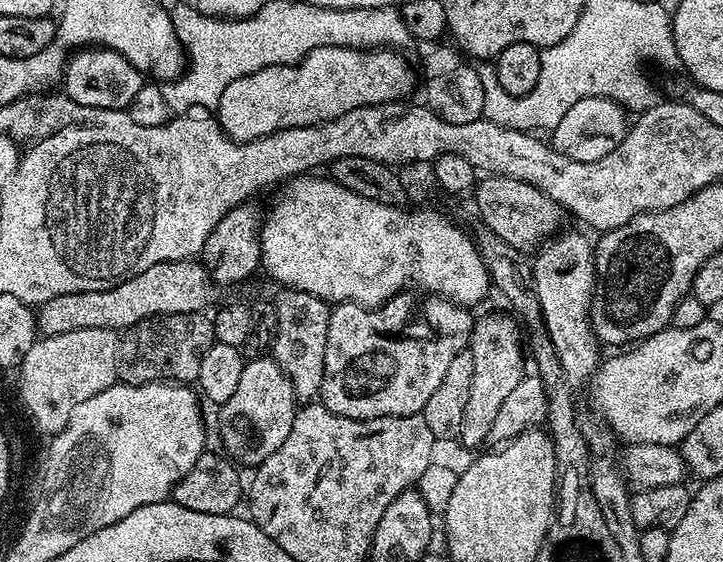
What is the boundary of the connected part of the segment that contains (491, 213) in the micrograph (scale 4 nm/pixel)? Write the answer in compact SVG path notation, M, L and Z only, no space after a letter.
M485 175L474 189L475 196L476 208L480 211L477 212L479 219L483 220L486 226L490 226L490 230L494 230L494 234L498 234L498 238L502 238L506 246L514 246L514 250L518 250L521 254L535 253L540 245L561 231L560 223L566 219L566 213L558 202L554 202L542 190L509 176Z

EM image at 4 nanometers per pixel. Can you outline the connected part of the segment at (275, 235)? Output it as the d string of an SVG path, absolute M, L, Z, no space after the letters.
M305 174L302 176L297 176L287 181L287 183L285 183L283 187L279 189L279 192L280 197L278 197L277 200L273 202L272 209L270 209L269 212L266 212L266 215L263 217L262 223L260 225L260 263L262 265L263 271L268 271L269 274L272 275L278 283L280 283L280 286L283 286L284 288L293 288L294 290L302 290L306 294L314 294L314 298L322 298L323 300L328 301L329 305L332 306L350 303L361 304L364 308L378 308L381 304L385 304L387 300L393 300L395 296L401 295L401 293L403 293L405 290L412 290L408 288L417 288L417 290L420 291L420 294L442 296L444 299L452 301L453 304L458 304L461 306L473 306L472 304L478 303L479 300L487 294L487 292L490 292L488 271L484 265L482 254L478 249L476 249L475 240L472 239L471 235L469 235L465 229L463 232L463 230L460 229L450 217L443 216L442 213L435 212L435 210L432 208L412 208L413 206L401 206L398 204L383 204L382 202L374 202L374 198L362 198L362 194L354 194L354 190L346 190L346 186L342 186L334 179L325 178L325 180L323 180L323 178L320 177L320 174Z

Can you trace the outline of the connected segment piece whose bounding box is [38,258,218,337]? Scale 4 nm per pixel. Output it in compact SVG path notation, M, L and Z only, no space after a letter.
M199 259L158 262L158 266L150 266L142 270L142 274L134 274L134 278L126 278L126 282L118 282L118 286L110 290L82 290L50 298L39 305L38 332L41 337L46 337L70 334L70 330L127 330L146 318L204 312L217 303L216 292L217 284Z

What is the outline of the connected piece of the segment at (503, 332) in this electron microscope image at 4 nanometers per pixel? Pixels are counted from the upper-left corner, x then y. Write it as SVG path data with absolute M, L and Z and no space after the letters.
M484 316L472 325L472 336L468 339L467 351L474 358L474 386L470 386L470 399L466 401L466 415L458 437L468 448L476 448L492 435L494 417L506 402L506 397L522 382L526 375L526 352L522 347L522 332L515 323L500 324L496 316Z

